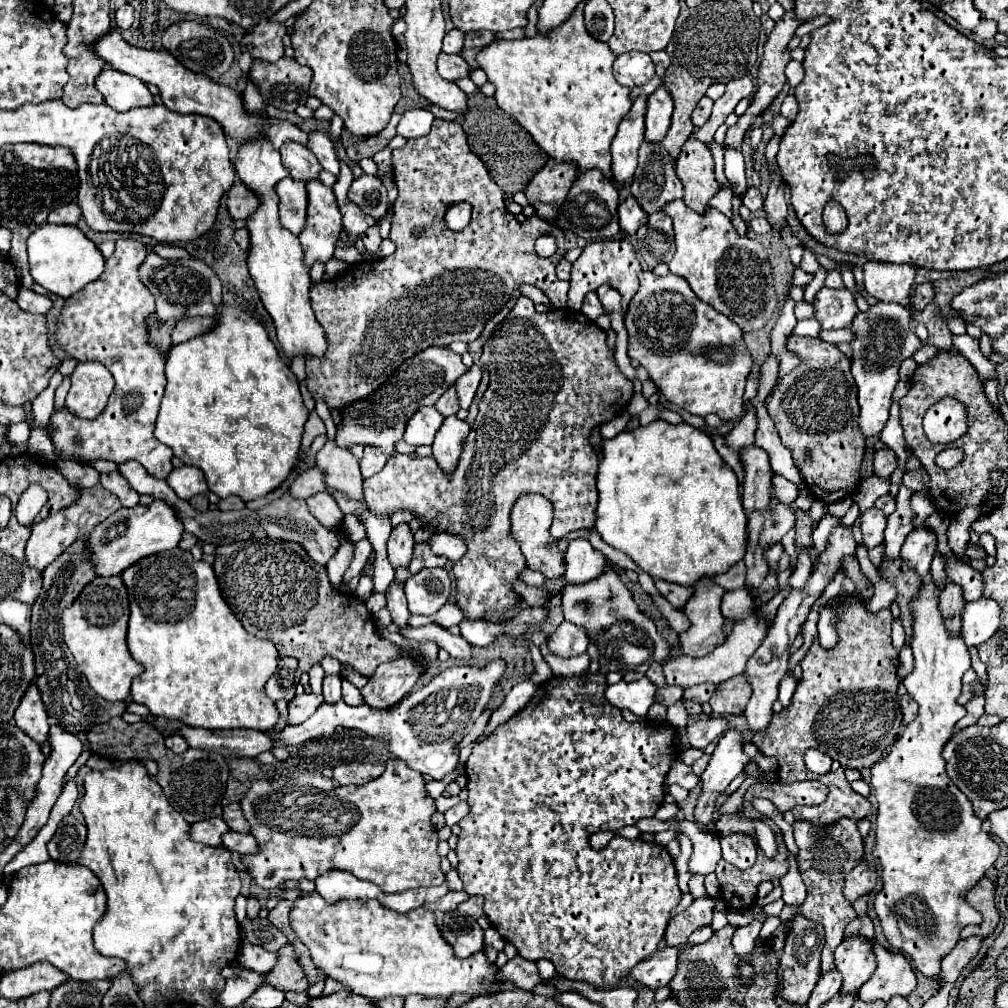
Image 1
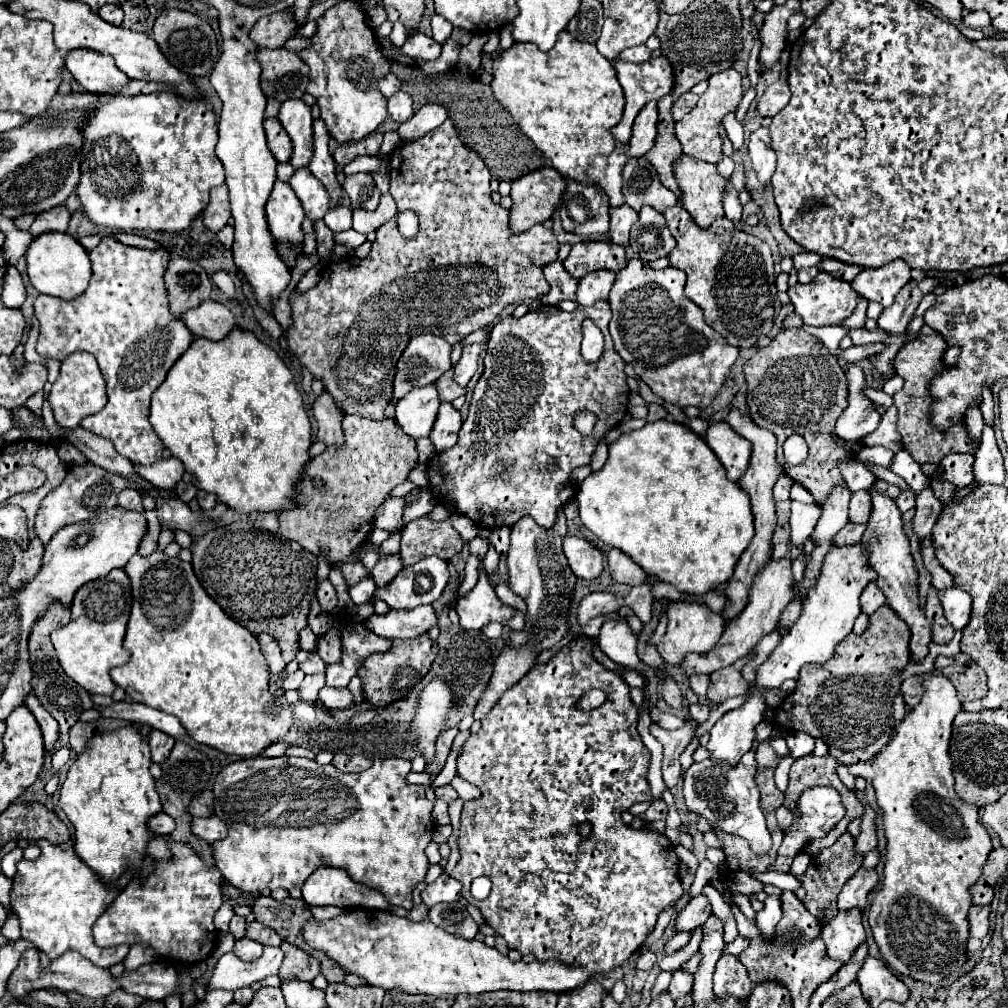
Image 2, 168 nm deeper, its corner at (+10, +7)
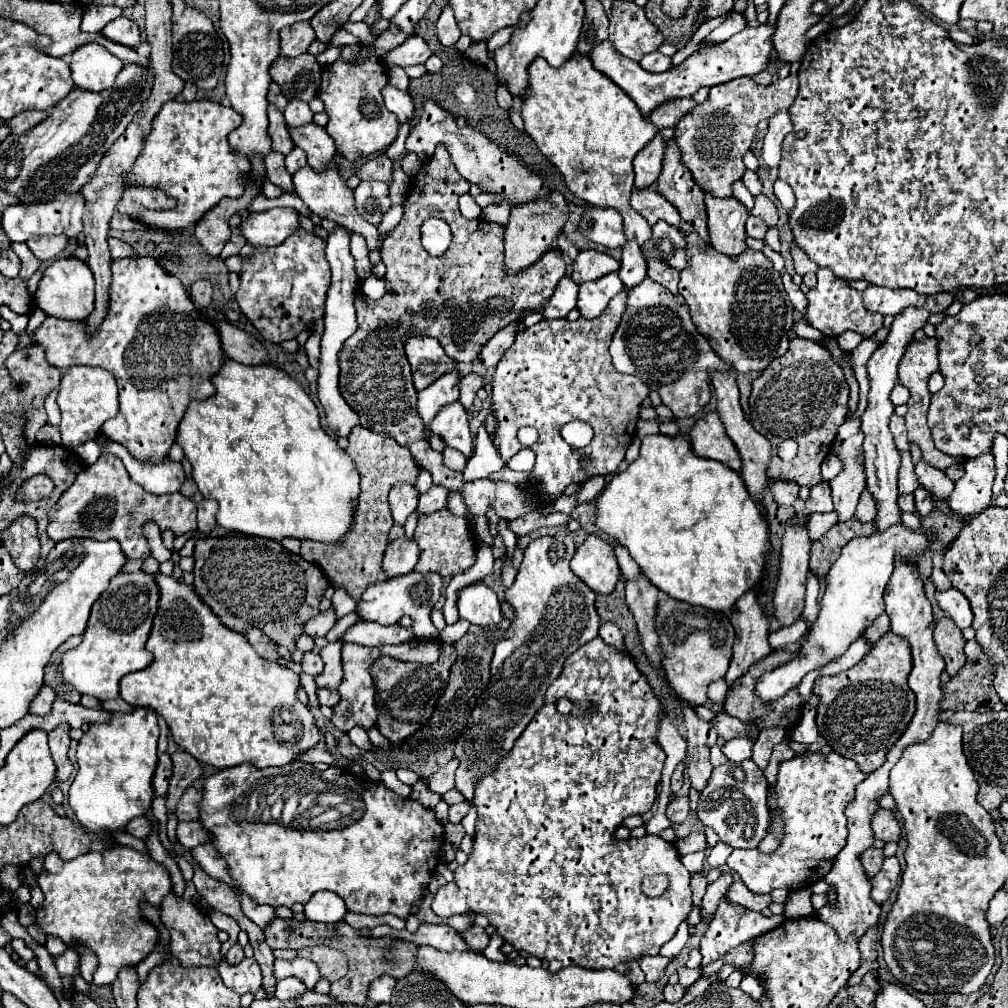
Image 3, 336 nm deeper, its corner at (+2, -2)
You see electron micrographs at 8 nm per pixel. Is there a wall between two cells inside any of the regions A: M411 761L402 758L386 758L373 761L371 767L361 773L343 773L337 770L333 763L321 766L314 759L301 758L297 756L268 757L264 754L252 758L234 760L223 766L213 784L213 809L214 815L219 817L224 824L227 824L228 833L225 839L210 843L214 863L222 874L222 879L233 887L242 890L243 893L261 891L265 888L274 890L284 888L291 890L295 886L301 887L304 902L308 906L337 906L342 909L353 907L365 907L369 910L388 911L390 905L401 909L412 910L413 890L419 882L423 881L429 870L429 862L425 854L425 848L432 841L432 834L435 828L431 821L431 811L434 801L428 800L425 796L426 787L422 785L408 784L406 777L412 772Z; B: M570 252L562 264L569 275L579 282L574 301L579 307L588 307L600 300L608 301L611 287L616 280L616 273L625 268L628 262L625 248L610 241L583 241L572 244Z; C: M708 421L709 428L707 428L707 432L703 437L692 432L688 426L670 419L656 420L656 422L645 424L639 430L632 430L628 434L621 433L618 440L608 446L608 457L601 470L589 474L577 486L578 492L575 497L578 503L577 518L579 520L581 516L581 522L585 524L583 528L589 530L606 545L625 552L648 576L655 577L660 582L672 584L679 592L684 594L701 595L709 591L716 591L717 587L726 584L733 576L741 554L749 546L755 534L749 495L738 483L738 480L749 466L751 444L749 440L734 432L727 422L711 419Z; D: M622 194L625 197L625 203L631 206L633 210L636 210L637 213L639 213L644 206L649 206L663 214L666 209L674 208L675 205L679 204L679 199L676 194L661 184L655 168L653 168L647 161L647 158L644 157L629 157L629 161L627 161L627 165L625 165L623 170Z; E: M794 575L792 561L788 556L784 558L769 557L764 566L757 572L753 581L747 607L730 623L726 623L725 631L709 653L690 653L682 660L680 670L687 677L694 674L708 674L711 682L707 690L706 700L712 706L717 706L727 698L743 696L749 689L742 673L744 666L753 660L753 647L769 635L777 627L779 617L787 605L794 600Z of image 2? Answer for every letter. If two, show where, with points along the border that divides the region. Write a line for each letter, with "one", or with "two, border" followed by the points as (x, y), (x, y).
A: two, border (301, 887), (319, 867), (339, 867), (354, 881), (375, 889), (389, 905)
B: two, border (615, 273), (608, 269), (598, 269), (590, 271), (578, 279)
C: two, border (702, 437), (724, 467), (726, 475), (737, 482)
D: one
E: two, border (751, 653), (740, 657), (729, 665), (720, 667), (710, 675)

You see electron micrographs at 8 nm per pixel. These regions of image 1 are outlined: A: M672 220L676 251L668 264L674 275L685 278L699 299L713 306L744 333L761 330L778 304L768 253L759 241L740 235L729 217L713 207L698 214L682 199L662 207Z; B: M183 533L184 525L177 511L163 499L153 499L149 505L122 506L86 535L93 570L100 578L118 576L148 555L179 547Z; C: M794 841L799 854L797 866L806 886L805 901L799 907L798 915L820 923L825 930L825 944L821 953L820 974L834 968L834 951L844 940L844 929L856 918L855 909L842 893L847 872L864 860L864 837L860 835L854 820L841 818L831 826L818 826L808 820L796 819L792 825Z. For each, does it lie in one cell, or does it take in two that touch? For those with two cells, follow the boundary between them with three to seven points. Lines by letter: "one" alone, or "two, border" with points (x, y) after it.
A: one
B: one
C: one

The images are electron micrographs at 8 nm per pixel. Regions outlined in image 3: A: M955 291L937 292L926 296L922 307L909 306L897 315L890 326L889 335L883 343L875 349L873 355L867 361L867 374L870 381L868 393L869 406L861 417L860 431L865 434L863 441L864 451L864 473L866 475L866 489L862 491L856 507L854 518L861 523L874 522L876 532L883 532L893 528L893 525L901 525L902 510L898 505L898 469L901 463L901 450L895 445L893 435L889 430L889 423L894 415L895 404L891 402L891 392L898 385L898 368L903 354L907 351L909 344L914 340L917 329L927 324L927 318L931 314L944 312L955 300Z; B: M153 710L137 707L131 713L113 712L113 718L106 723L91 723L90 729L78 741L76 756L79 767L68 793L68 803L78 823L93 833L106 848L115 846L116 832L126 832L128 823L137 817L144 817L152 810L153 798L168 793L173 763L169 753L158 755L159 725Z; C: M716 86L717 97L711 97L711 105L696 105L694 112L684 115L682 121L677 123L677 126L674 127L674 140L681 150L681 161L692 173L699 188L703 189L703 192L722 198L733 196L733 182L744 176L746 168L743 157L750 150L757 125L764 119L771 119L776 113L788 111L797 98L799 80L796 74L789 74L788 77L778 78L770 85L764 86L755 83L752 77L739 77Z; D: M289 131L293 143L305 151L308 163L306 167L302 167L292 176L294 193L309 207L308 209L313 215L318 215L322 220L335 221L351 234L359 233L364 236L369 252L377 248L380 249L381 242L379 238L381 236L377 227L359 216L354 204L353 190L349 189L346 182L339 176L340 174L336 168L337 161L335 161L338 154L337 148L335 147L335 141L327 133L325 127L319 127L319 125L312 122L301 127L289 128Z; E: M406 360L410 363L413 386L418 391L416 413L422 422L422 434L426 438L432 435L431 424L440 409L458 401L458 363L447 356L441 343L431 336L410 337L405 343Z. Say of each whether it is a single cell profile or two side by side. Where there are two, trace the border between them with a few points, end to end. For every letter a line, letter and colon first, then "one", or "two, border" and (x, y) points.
A: two, border (866, 487), (875, 502), (876, 515), (873, 518), (874, 521)
B: two, border (158, 755), (156, 769), (152, 777), (153, 792), (156, 795)
C: one
D: two, border (308, 165), (318, 172), (322, 172), (333, 165), (335, 166)
E: two, border (457, 370), (454, 369), (442, 374), (418, 392)

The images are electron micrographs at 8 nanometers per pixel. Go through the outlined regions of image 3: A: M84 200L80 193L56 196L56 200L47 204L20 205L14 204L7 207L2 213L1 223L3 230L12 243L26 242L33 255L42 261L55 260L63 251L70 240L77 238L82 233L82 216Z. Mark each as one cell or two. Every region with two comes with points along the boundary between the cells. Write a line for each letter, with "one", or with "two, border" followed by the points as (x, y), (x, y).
A: two, border (70, 239), (62, 233), (32, 236), (26, 242)

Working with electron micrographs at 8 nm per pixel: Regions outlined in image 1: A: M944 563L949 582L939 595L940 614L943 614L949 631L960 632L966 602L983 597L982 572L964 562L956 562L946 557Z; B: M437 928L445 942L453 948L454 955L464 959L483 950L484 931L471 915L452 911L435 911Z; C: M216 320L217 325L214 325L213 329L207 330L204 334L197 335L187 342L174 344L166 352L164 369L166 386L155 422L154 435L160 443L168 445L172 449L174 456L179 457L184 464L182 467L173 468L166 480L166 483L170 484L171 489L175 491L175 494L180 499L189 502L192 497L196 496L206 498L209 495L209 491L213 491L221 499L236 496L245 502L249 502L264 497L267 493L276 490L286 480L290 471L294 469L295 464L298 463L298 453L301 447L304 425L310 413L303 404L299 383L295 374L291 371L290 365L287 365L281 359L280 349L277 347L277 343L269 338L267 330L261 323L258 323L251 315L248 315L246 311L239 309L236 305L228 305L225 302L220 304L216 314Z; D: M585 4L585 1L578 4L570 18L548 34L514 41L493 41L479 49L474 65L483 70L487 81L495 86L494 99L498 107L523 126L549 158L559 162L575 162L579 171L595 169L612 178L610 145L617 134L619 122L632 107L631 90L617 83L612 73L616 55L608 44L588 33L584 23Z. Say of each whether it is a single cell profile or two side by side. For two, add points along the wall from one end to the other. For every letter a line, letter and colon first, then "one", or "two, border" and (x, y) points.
A: two, border (949, 581), (954, 581), (960, 586), (962, 597), (966, 601)
B: one
C: two, border (184, 465), (190, 464), (201, 470), (204, 474), (206, 485), (210, 490)
D: one

